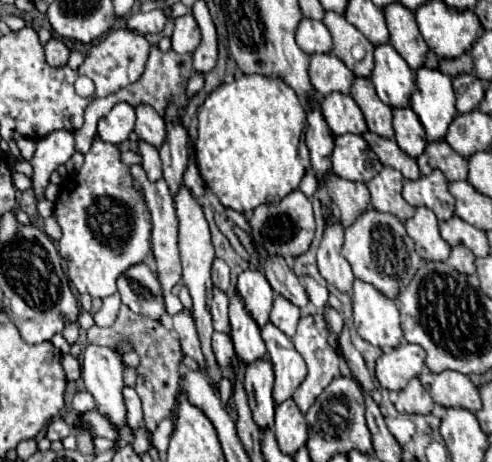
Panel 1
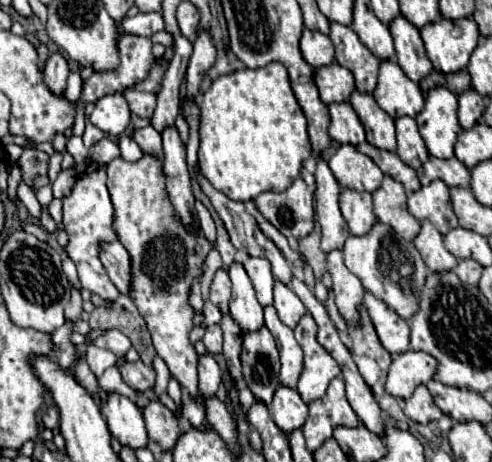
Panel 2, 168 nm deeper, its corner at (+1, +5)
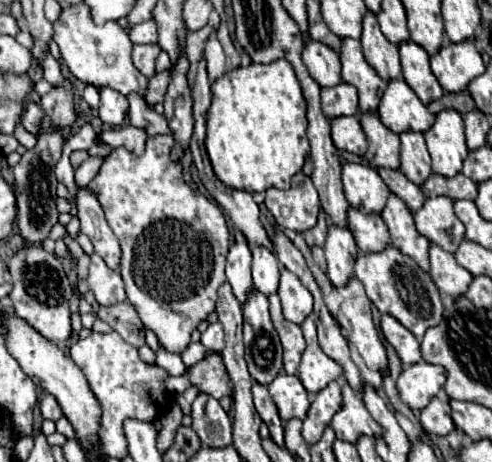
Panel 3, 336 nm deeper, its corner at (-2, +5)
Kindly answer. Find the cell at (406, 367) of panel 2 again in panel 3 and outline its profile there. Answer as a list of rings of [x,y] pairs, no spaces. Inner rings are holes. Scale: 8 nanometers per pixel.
[[[427,361],[413,365],[403,365],[403,371],[397,379],[399,397],[413,409],[423,409],[431,397],[439,393],[445,383],[445,369]]]

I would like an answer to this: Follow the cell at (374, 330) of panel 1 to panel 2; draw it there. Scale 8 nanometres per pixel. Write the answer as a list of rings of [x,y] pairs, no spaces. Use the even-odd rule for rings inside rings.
[[[372,293],[364,295],[364,307],[370,313],[370,319],[376,327],[376,333],[382,345],[390,353],[406,353],[410,349],[410,327],[408,321],[400,319],[394,311],[390,311],[380,299]]]

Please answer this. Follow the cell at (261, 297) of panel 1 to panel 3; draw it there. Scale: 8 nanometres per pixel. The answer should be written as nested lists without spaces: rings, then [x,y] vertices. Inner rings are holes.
[[[251,247],[253,251],[253,283],[263,295],[277,293],[279,287],[279,261],[265,247]]]

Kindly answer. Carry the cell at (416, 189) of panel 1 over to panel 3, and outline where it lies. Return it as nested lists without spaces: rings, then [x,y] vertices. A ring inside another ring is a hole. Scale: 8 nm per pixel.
[[[445,195],[425,199],[423,207],[415,211],[413,217],[417,231],[449,253],[453,253],[465,237],[465,227],[453,213],[453,201]]]

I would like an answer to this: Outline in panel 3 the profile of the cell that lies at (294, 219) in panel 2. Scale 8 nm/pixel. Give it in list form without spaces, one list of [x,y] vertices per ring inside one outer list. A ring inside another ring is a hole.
[[[299,171],[293,177],[293,185],[289,191],[267,189],[265,205],[281,227],[293,229],[297,233],[305,233],[315,227],[319,213],[319,195],[311,183],[311,179]]]

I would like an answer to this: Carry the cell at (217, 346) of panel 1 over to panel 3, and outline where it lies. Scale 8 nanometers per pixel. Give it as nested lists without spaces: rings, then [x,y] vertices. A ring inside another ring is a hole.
[[[219,321],[211,323],[207,327],[207,331],[201,335],[201,343],[205,345],[207,351],[219,353],[223,349],[223,345],[225,345],[225,341],[223,341],[223,325]]]

